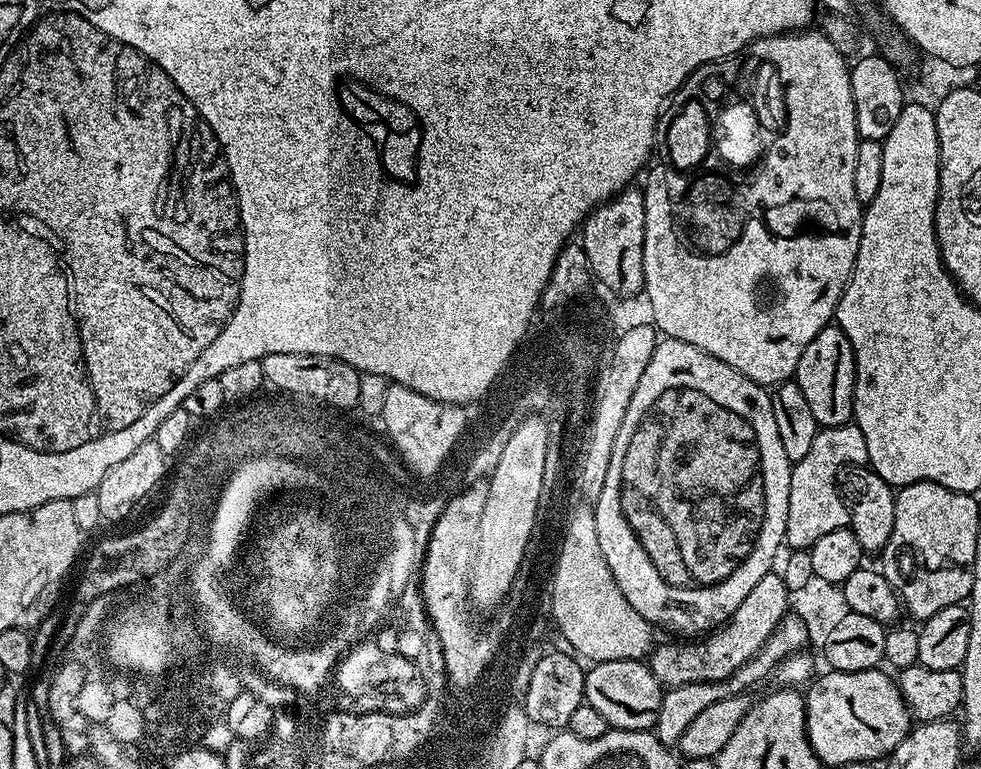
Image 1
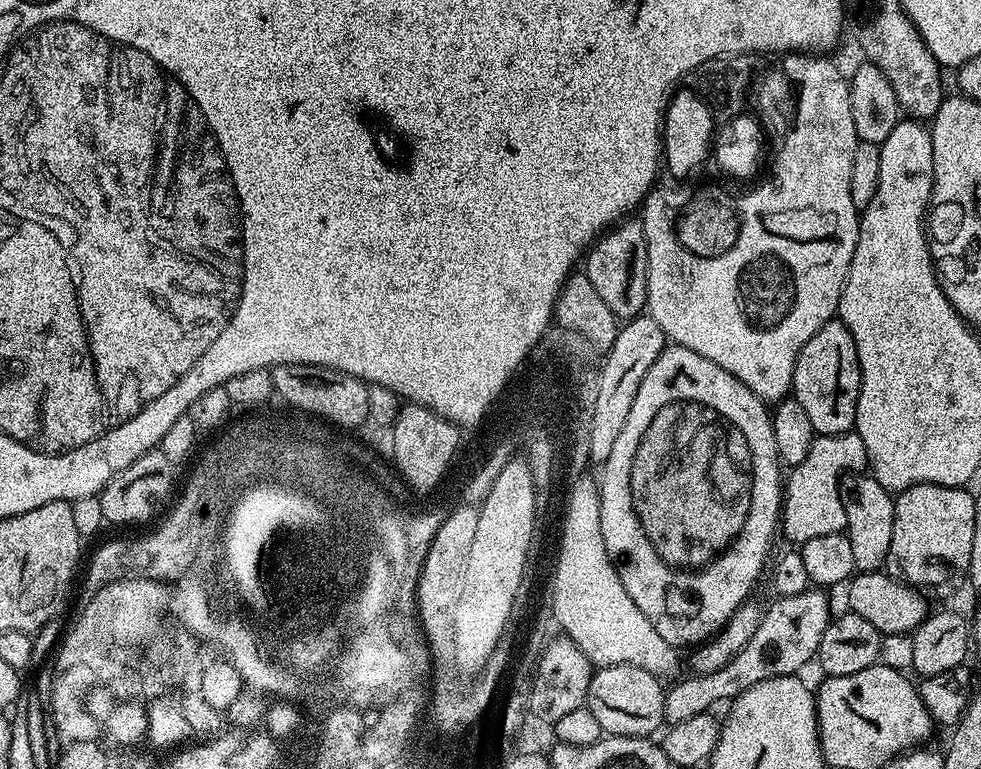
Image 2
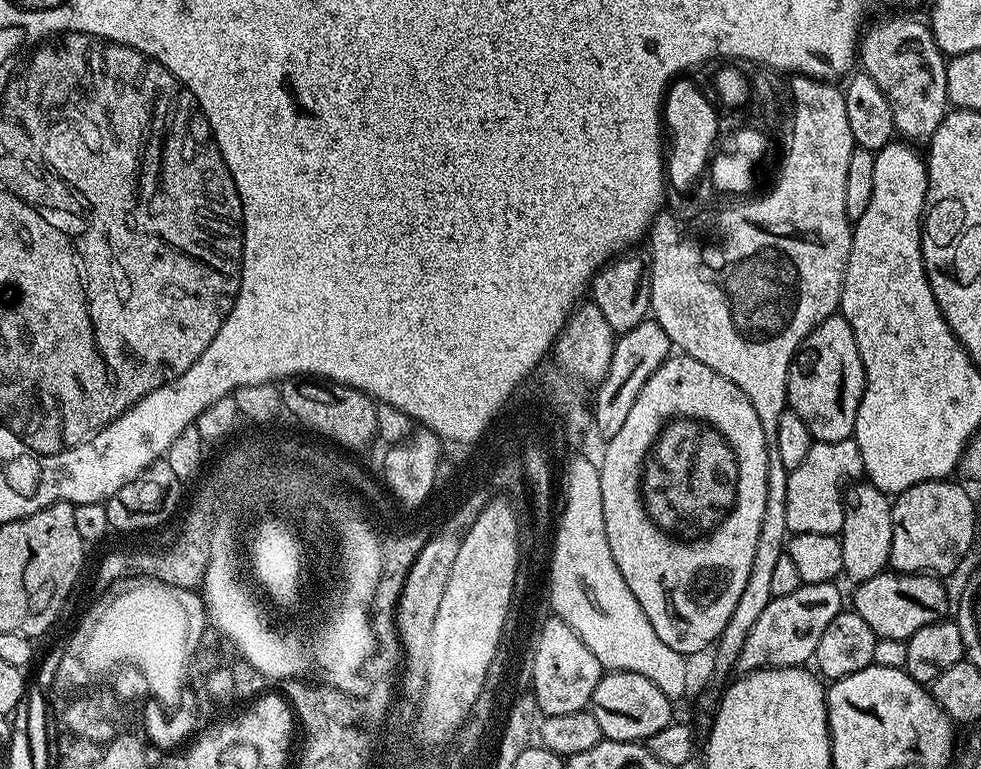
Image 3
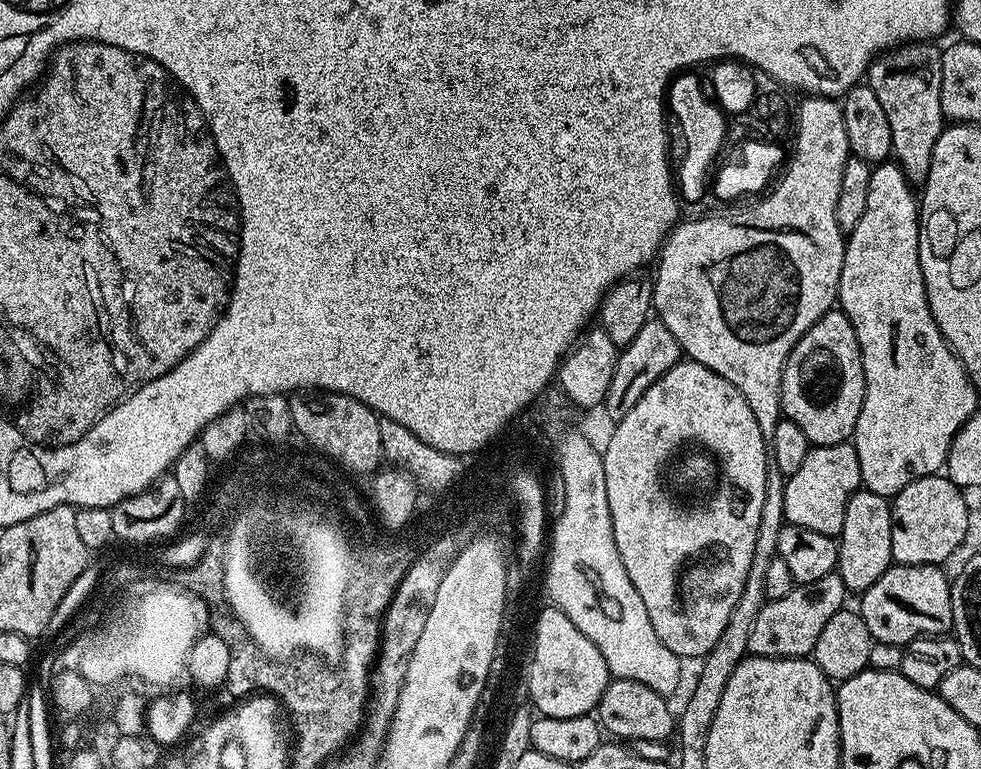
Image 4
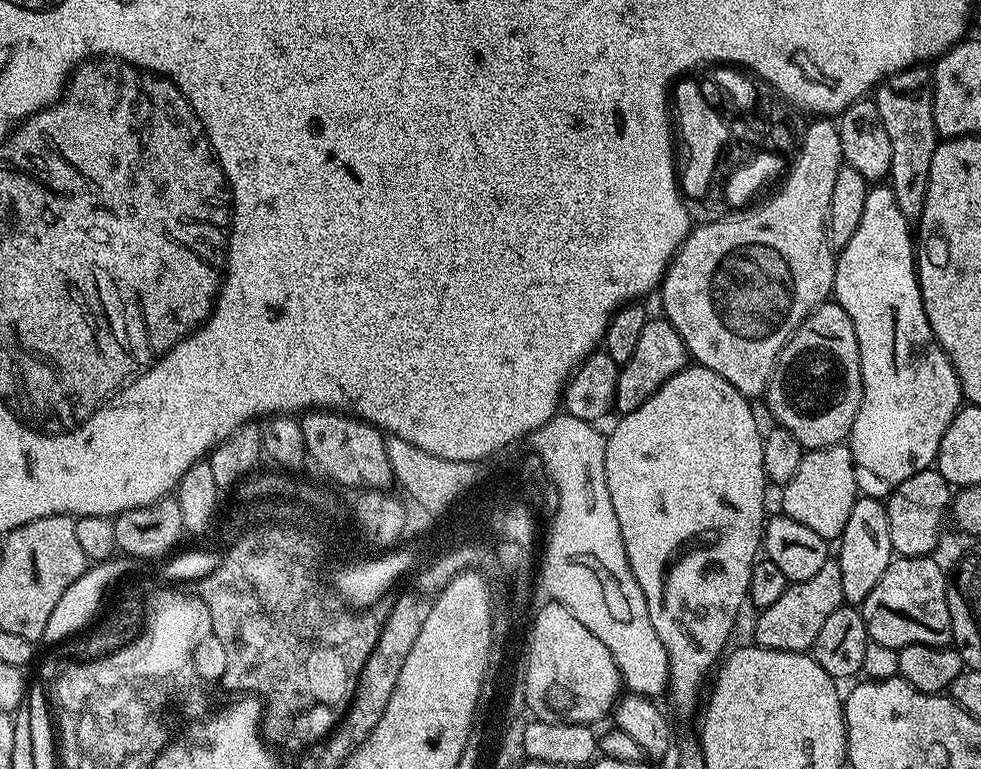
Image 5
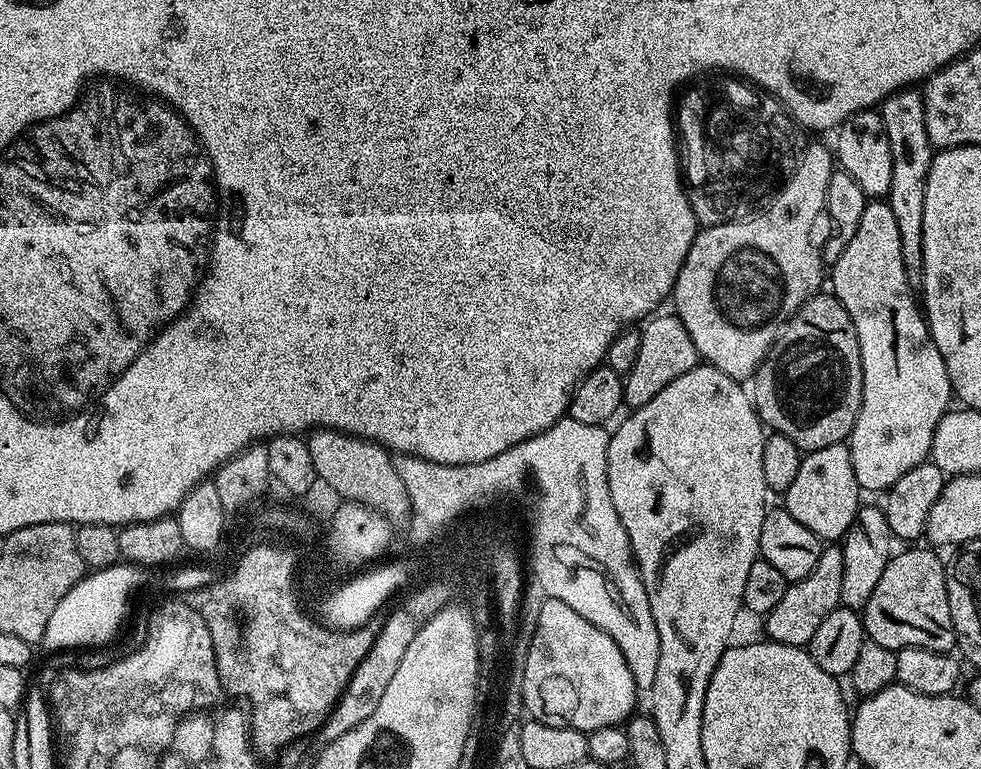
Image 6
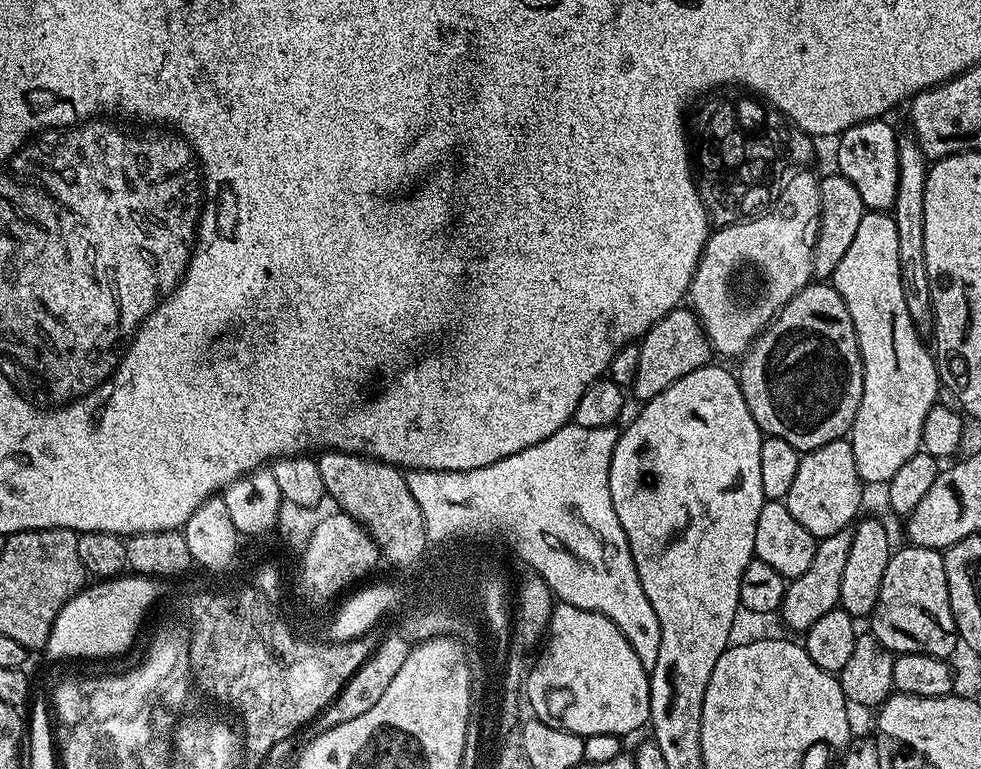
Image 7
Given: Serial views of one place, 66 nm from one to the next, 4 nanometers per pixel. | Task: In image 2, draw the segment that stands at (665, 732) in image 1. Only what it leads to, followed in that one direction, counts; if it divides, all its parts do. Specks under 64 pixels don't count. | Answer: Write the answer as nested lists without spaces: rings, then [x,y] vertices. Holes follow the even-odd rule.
[[[809,588],[802,594],[781,597],[774,602],[776,603],[765,609],[758,630],[754,632],[754,638],[750,638],[750,642],[726,667],[720,667],[714,672],[689,675],[690,678],[680,681],[672,688],[669,687],[664,699],[664,716],[669,725],[678,724],[689,718],[694,718],[697,714],[711,711],[714,708],[713,705],[722,700],[730,702],[750,686],[757,685],[758,682],[769,680],[772,677],[797,675],[801,671],[800,668],[804,667],[811,659],[812,661],[815,659],[819,653],[822,634],[825,633],[832,620],[827,593],[816,588]]]

